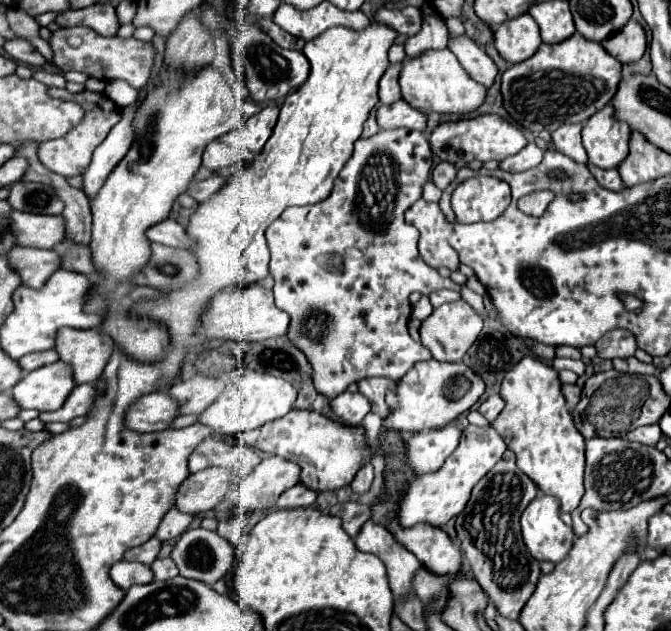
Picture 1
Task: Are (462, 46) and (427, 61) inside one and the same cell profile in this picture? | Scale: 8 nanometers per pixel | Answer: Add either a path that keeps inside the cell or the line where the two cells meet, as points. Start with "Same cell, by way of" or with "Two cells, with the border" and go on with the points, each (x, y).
Two cells, with the border (447, 47), (456, 55), (460, 66), (474, 80), (483, 84), (487, 89)

